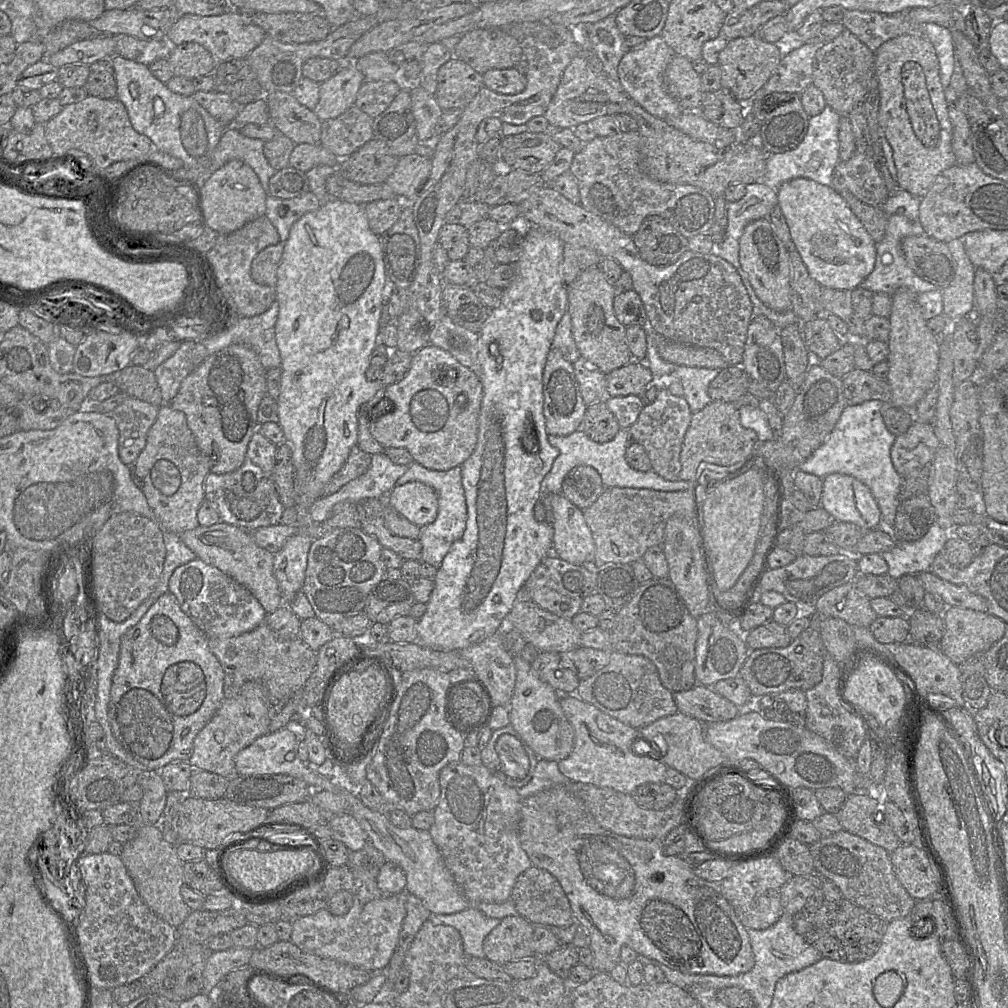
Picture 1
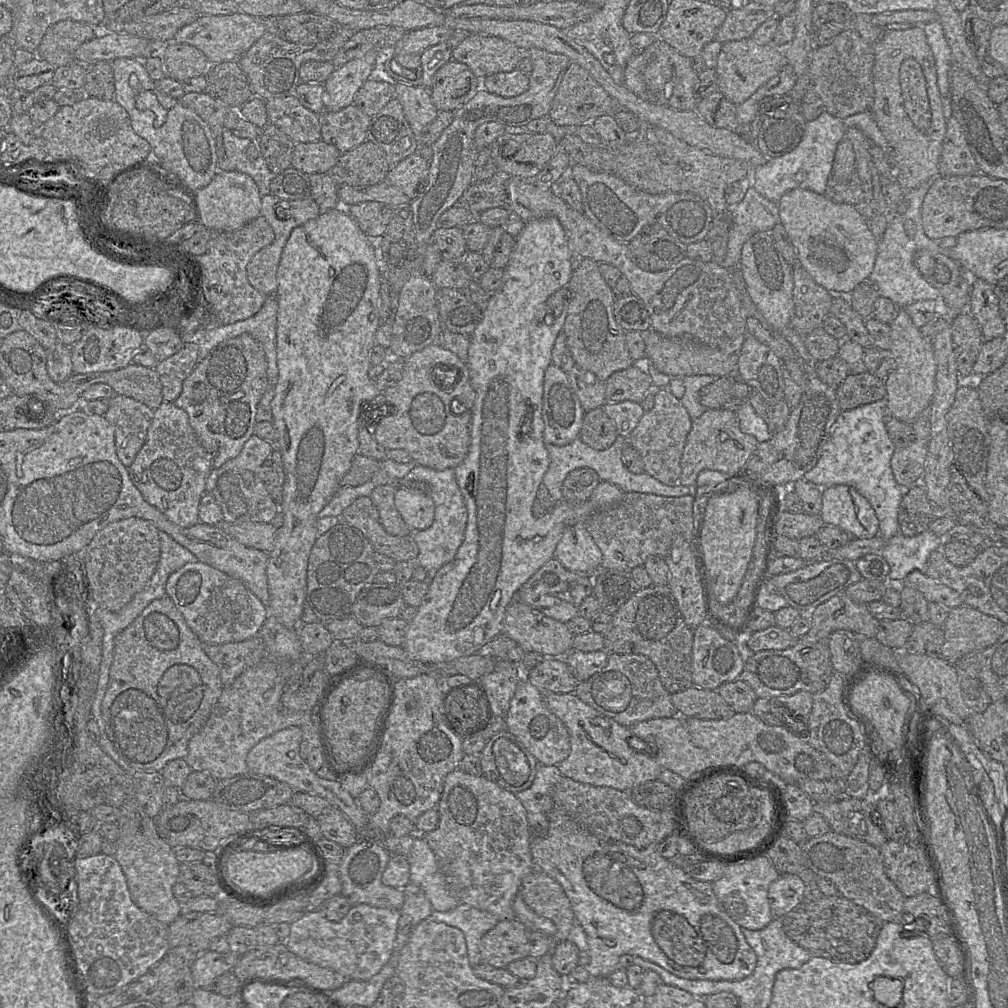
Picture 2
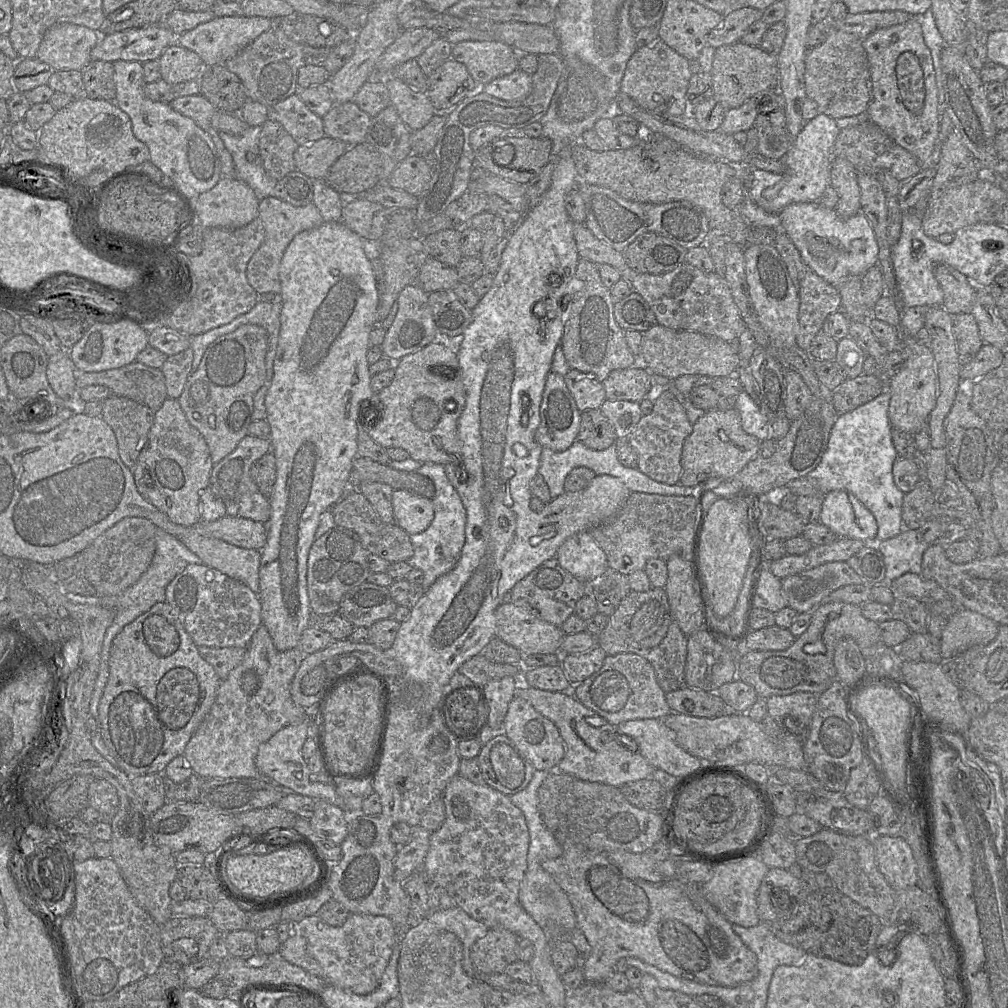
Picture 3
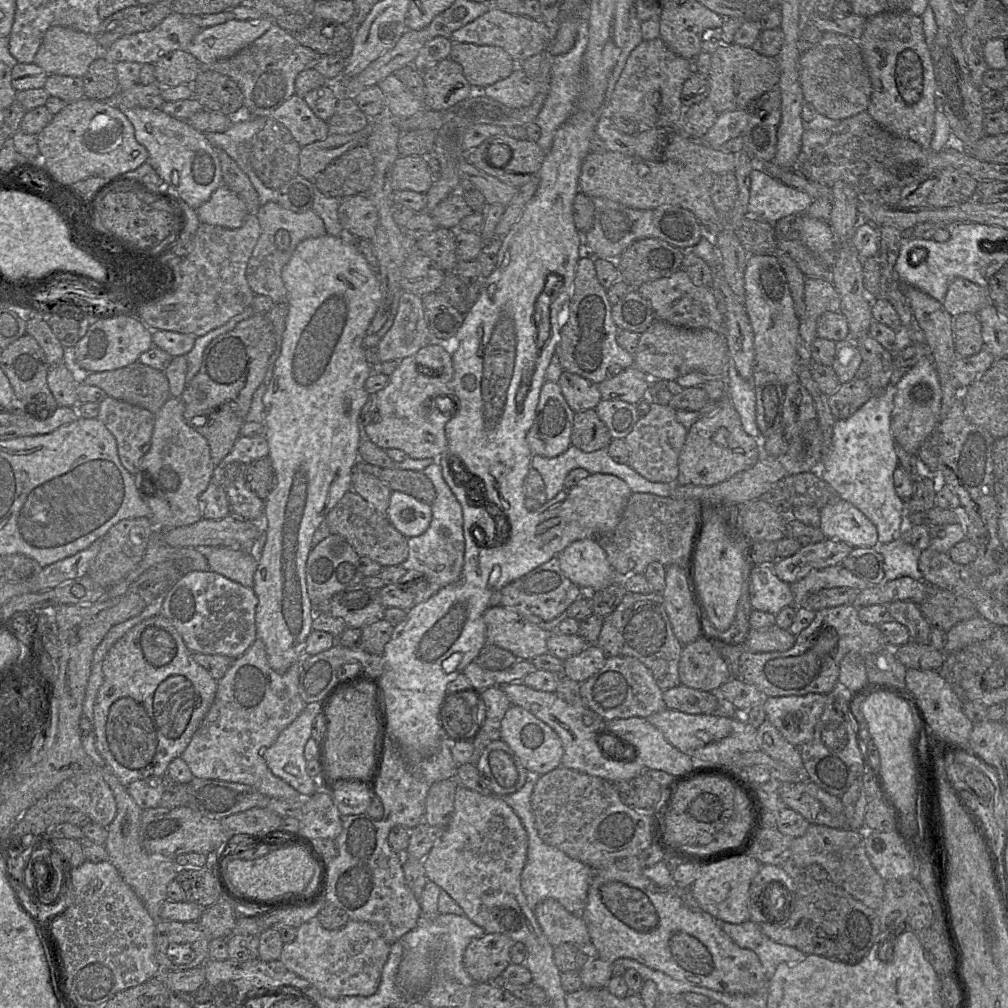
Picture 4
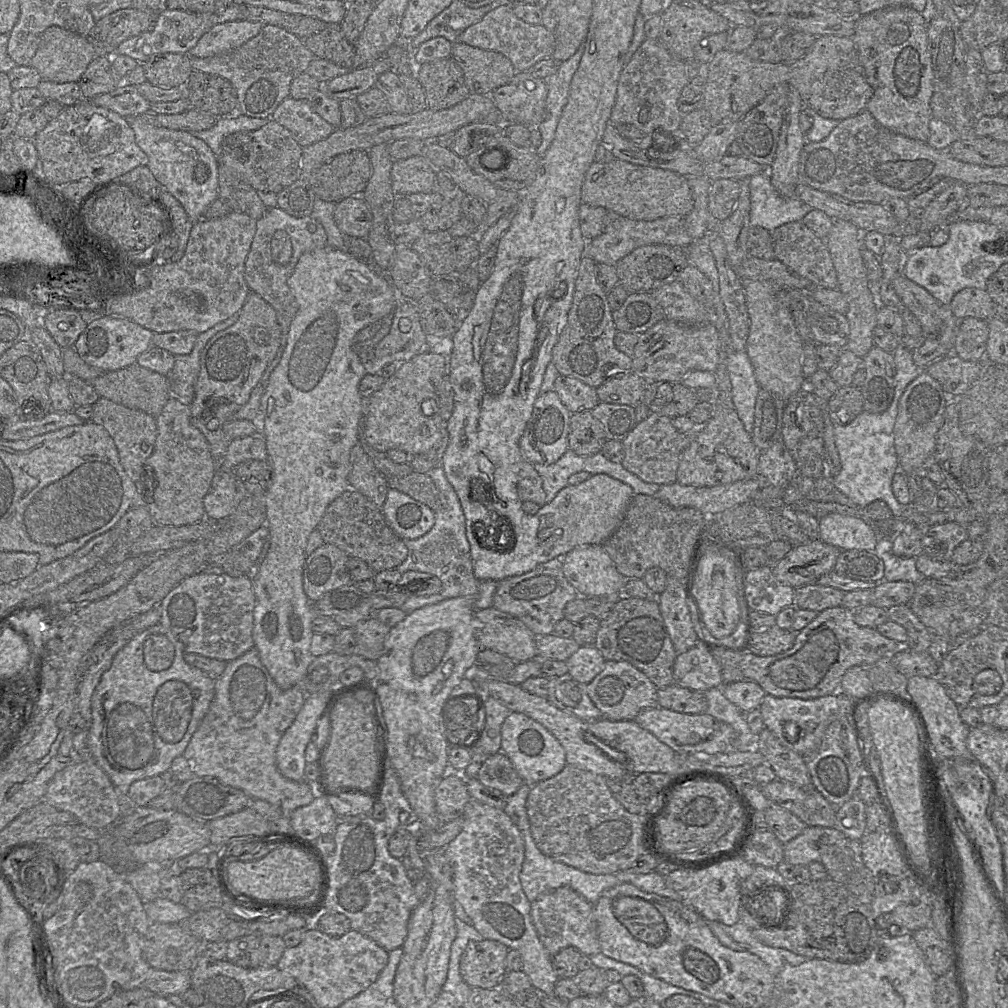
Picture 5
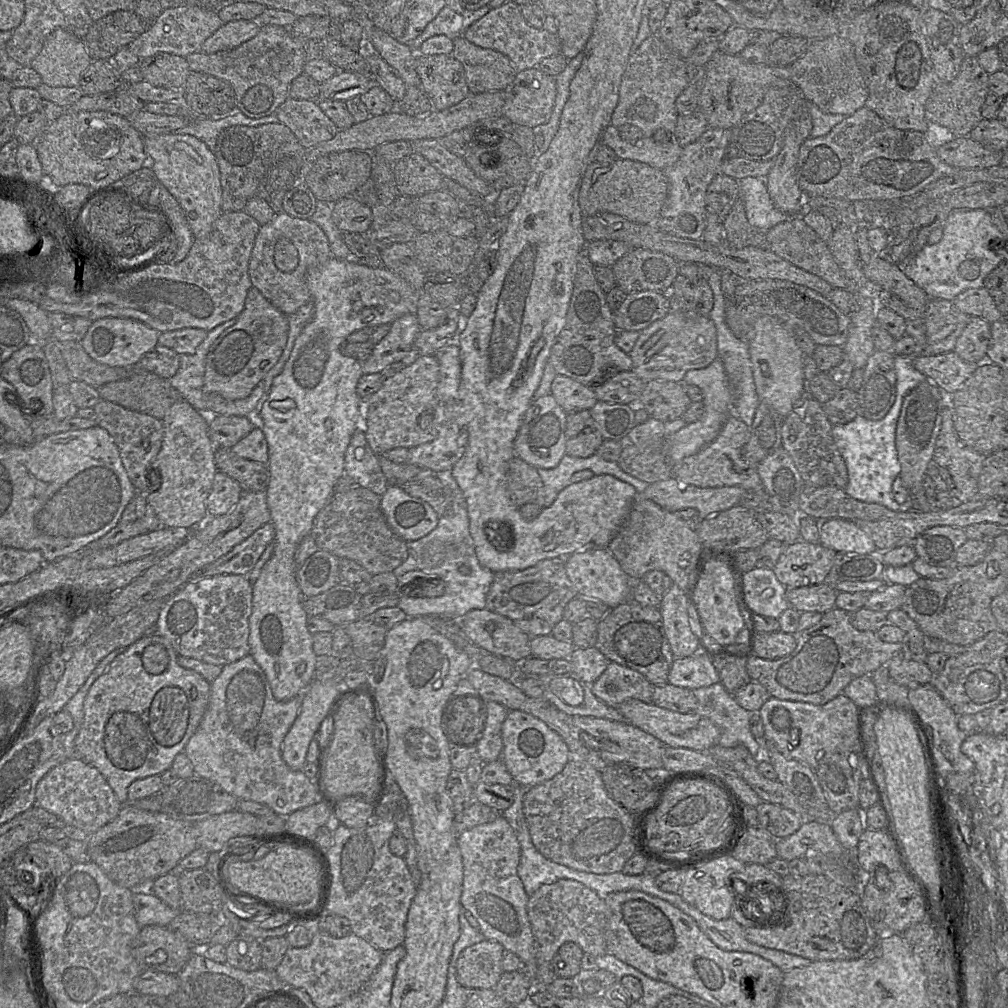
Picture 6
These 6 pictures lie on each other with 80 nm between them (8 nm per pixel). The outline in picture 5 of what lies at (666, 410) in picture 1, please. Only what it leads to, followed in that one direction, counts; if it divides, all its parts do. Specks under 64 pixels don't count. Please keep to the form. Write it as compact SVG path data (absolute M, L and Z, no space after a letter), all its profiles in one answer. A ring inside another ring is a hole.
M650 413L643 421L637 423L628 436L621 441L624 448L624 459L622 466L646 483L657 485L671 484L676 481L676 472L680 457L687 447L687 435L680 433L672 424L671 419L656 413Z

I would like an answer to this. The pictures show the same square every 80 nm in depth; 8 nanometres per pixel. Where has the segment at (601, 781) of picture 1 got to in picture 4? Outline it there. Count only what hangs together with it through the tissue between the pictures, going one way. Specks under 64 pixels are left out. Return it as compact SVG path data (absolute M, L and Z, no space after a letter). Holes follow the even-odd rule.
M522 682L504 684L500 687L507 695L511 705L524 708L557 733L564 750L561 767L600 777L609 782L630 780L646 771L640 760L631 761L631 758L616 760L612 758L611 756L629 755L627 752L617 750L612 744L604 745L607 747L608 753L602 750L597 737L602 737L602 734L598 735L598 731L605 727L606 721L586 706L573 706L559 698L555 692L535 690Z

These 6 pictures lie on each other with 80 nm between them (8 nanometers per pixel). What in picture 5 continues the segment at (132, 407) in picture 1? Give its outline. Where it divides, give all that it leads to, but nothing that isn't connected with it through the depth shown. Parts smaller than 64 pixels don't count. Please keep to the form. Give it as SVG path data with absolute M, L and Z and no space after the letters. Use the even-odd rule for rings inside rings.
M100 397L93 406L93 422L103 426L113 438L120 463L128 476L136 483L144 475L145 461L153 453L156 436L156 417L137 409L131 409Z

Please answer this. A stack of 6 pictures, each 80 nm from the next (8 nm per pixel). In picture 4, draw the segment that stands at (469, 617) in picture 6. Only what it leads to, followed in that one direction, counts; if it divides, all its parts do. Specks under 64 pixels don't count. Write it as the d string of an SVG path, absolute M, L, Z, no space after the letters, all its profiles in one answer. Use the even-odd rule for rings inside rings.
M498 605L498 606L492 606L489 607L483 614L483 620L484 623L486 625L486 644L491 644L491 645L495 645L497 647L500 647L502 649L508 650L510 651L518 660L532 660L533 658L539 656L539 655L543 655L547 653L547 639L549 637L549 635L551 633L556 633L556 632L547 632L545 630L543 630L542 628L540 628L538 625L536 625L535 623L529 621L528 619L526 619L522 614L519 614L509 608L506 608L502 605Z

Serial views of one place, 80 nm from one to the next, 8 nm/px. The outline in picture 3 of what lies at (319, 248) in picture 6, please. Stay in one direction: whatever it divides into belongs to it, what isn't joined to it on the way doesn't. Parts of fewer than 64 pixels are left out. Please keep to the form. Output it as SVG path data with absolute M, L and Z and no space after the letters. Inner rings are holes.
M273 196L260 200L258 217L264 225L264 241L250 259L246 276L249 284L259 295L266 293L279 295L281 292L279 267L286 248L295 235L305 230L318 228L324 220L313 202L306 206L297 207Z

